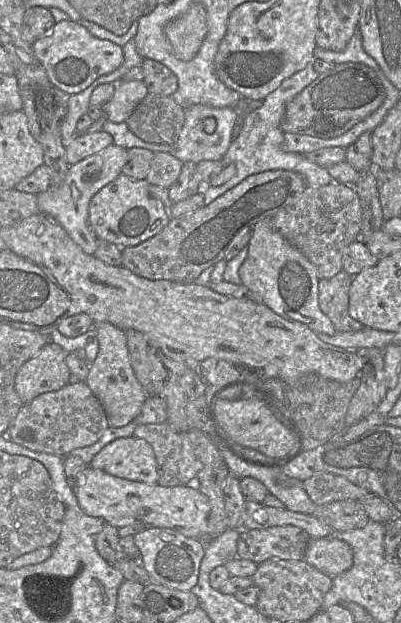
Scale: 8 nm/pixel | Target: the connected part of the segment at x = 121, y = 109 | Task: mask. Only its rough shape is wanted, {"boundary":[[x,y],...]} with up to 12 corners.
{"boundary":[[119,81],[104,114],[126,122],[148,94],[143,81]]}

